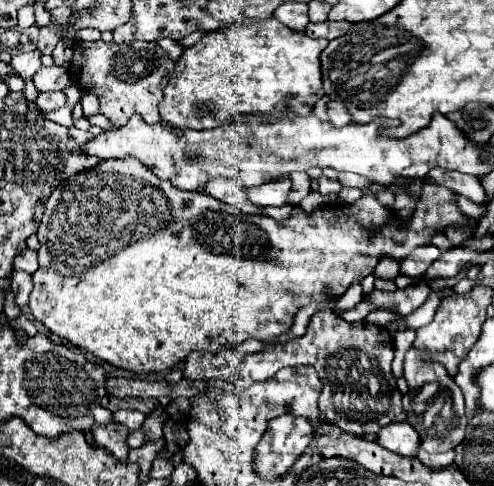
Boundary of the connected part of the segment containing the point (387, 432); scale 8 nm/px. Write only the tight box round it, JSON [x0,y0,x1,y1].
[376,421,420,457]

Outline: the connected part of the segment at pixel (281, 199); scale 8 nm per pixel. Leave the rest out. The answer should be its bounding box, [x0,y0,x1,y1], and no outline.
[244,177,290,207]

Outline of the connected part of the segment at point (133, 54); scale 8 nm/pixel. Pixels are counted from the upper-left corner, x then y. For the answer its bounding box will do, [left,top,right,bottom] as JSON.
[70,43,174,129]

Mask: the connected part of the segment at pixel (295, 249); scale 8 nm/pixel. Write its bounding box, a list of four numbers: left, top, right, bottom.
[30,157,468,373]

